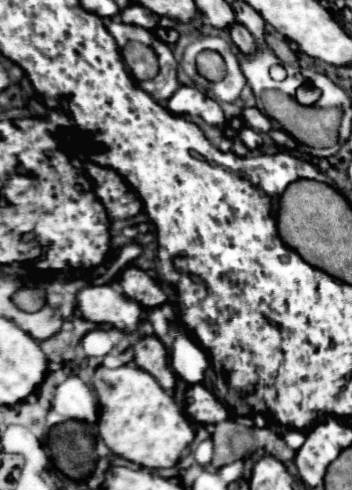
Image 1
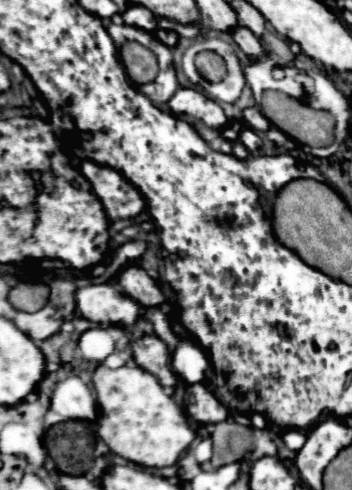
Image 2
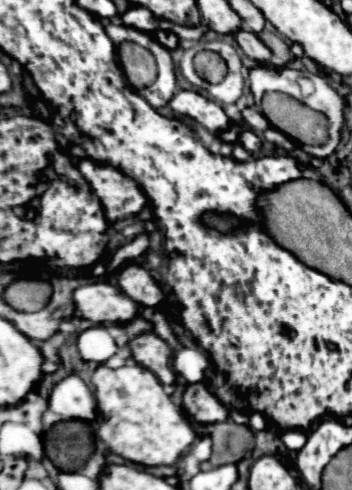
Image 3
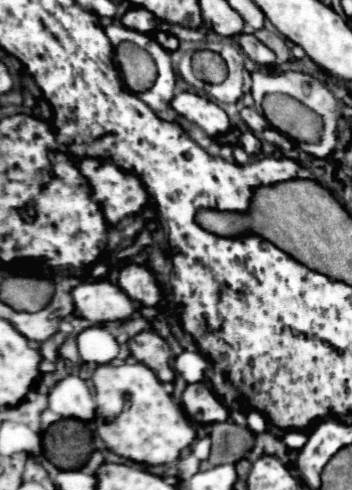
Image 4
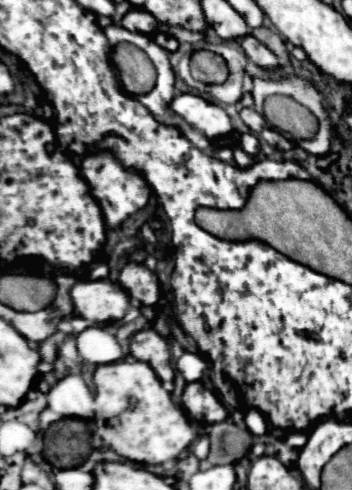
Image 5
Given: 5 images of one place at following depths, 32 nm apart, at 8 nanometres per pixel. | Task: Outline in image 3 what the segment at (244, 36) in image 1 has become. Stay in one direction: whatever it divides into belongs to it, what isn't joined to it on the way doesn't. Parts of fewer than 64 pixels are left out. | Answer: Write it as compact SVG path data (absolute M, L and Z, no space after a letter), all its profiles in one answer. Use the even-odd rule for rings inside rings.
M238 30L234 34L238 46L244 50L244 54L256 62L268 62L272 58L272 52L260 42L260 38L254 32L246 32L246 30Z

